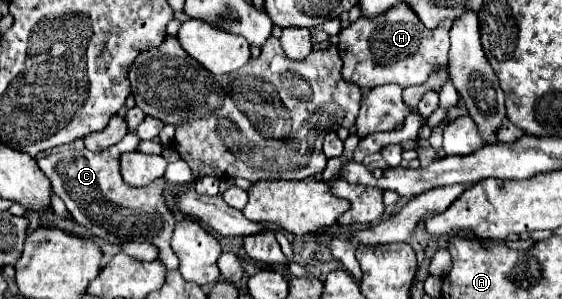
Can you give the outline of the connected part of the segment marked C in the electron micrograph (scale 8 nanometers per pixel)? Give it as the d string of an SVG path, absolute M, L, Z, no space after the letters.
M128 132L112 148L100 152L90 152L86 148L52 152L48 156L38 158L38 166L54 184L54 192L64 200L72 218L84 228L88 228L92 236L108 242L120 240L152 242L160 248L158 260L162 260L168 266L168 270L176 270L178 256L170 246L176 222L164 200L164 182L154 182L152 186L146 188L132 188L124 184L120 176L120 154L136 152L138 144L140 144L138 134Z

